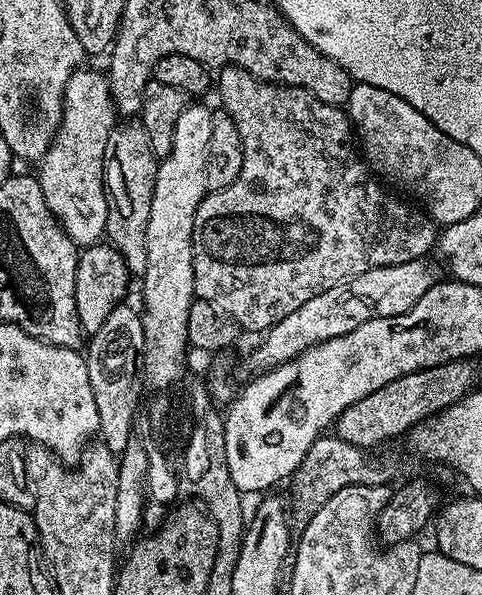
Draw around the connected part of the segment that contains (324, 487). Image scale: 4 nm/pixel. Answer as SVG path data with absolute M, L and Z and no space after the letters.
M322 435L311 445L303 462L291 478L291 513L298 524L305 524L314 517L315 513L331 499L332 495L341 491L345 486L365 485L381 486L393 483L401 473L397 458L391 455L379 455L375 459L366 450L357 445L347 443L336 435Z

